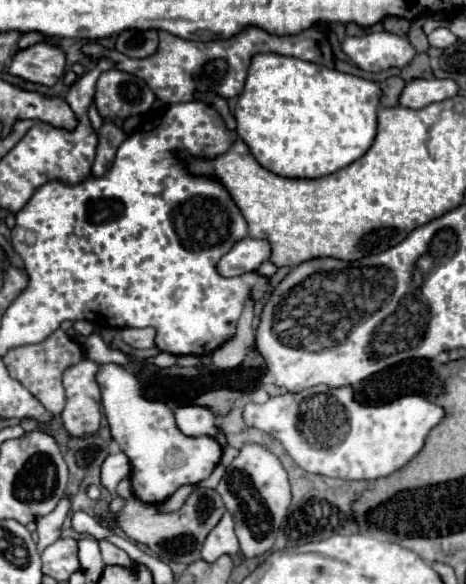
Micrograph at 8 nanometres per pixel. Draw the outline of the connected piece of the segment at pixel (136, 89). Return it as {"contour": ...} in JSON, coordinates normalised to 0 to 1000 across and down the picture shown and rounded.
{"contour":[[[236,118],[215,128],[202,173],[223,204],[270,204],[279,197],[313,193],[335,166],[309,139],[279,125]]]}

